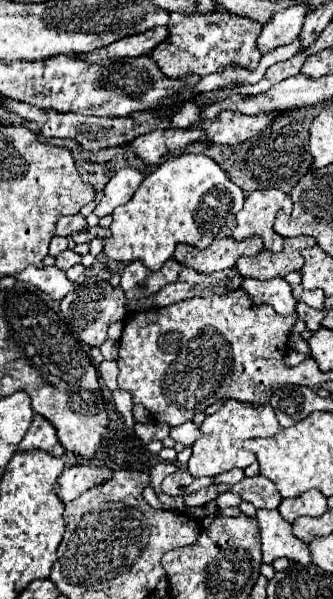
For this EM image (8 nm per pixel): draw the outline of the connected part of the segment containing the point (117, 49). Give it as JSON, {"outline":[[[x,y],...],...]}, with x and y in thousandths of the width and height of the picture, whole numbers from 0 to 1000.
{"outline":[[[462,45],[438,55],[372,62],[360,68],[336,72],[330,78],[306,78],[306,82],[234,92],[234,95],[264,105],[288,105],[288,102],[306,105],[312,98],[342,98],[342,95],[420,95],[420,92],[444,92],[444,85],[456,85],[498,62],[505,62],[498,45]]]}

